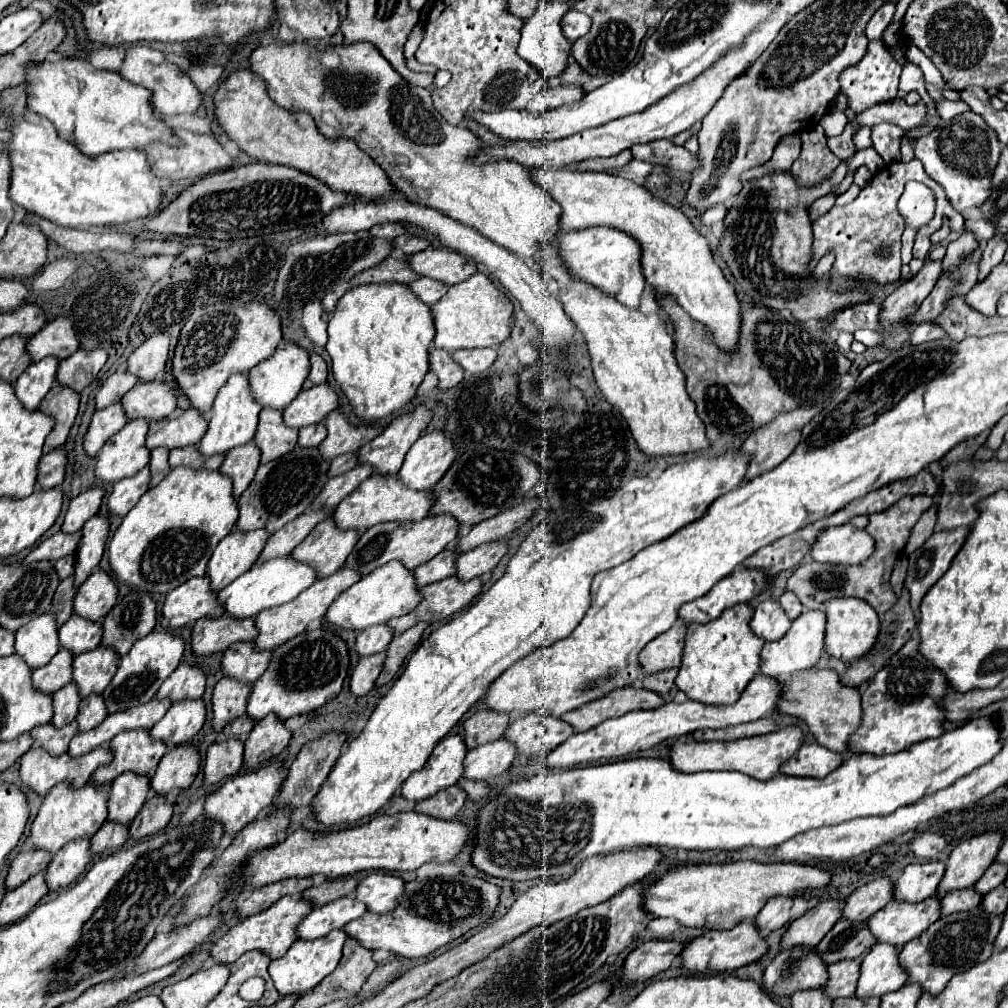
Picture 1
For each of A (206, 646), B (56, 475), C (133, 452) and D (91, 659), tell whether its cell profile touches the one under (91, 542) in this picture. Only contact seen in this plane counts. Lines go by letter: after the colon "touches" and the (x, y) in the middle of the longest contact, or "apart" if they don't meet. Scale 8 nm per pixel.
A: apart
B: apart
C: apart
D: apart

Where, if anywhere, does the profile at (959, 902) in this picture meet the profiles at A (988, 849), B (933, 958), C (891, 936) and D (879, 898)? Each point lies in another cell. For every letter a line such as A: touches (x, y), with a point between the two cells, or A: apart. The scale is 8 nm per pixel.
A: touches (956, 889)
B: touches (959, 912)
C: touches (939, 909)
D: apart

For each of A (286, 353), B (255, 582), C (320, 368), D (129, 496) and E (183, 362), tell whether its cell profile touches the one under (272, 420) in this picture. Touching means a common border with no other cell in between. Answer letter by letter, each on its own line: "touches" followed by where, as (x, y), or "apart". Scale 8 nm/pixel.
A: touches (272, 408)
B: apart
C: apart
D: apart
E: apart

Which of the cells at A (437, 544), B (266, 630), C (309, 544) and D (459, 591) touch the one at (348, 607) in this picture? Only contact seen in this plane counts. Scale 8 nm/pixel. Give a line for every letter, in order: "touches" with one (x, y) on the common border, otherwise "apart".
A: touches (386, 563)
B: touches (338, 595)
C: apart
D: touches (411, 610)

